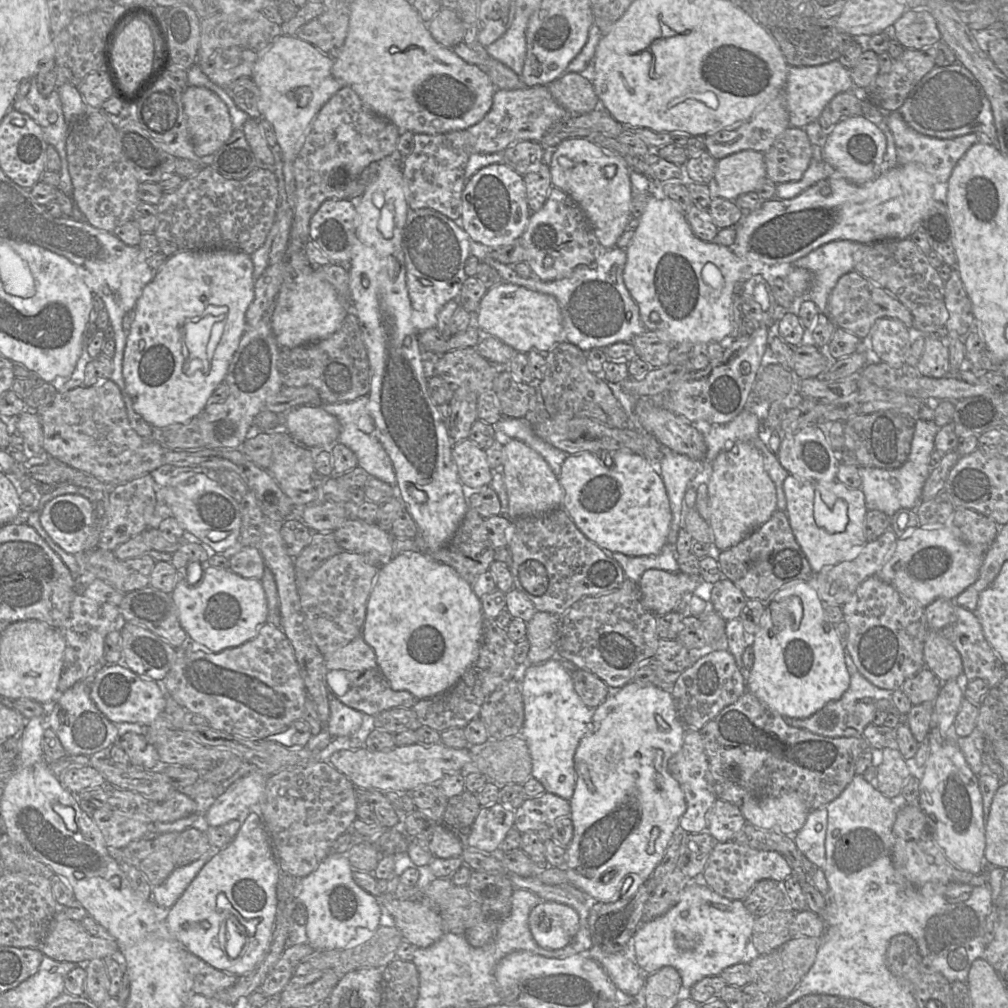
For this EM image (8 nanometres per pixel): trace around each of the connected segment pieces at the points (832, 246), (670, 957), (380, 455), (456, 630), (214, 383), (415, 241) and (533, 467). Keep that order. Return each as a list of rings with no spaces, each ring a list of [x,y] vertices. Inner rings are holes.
[[[848,240],[831,241],[791,264],[813,275],[809,291],[796,298],[796,308],[802,301],[810,299],[820,313],[826,313],[829,297],[838,279],[854,270],[854,254],[861,244]]]
[[[690,882],[678,903],[667,913],[640,924],[631,939],[636,963],[646,975],[666,966],[675,968],[681,977],[683,991],[689,992],[703,978],[719,975],[735,964],[749,962],[748,945],[755,920],[742,900],[729,900],[702,882]]]
[[[365,395],[351,402],[328,403],[323,401],[321,407],[339,421],[340,433],[337,441],[347,446],[355,454],[358,466],[370,476],[374,476],[393,487],[396,484],[396,476],[392,462],[380,442],[371,435],[373,424],[370,419],[364,423],[369,402],[369,395]]]
[[[427,551],[405,552],[392,557],[380,567],[367,601],[366,616],[361,636],[374,650],[377,664],[393,690],[406,690],[416,700],[425,699],[450,689],[477,660],[480,649],[483,615],[481,599],[474,593],[472,584],[464,580],[453,567],[437,561]]]
[[[229,249],[184,251],[169,257],[144,287],[127,337],[123,378],[134,410],[153,427],[184,424],[199,416],[225,377],[246,331],[246,311],[254,299],[250,255]]]
[[[431,208],[408,209],[402,248],[412,307],[411,322],[418,332],[435,328],[441,308],[451,300],[458,300],[467,278],[465,263],[471,255],[470,240],[456,221],[442,213]]]
[[[511,439],[504,444],[504,460],[500,468],[508,494],[507,517],[540,516],[562,506],[563,489],[545,459],[523,442]]]

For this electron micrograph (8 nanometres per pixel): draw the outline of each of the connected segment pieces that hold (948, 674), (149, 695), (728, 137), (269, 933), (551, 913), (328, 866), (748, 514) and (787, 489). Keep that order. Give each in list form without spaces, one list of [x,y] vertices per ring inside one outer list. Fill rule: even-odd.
[[[927,630],[923,658],[926,667],[940,679],[941,683],[956,679],[963,673],[959,652],[950,640],[940,634],[940,630]]]
[[[122,663],[102,666],[90,688],[90,697],[98,709],[113,723],[150,725],[165,710],[166,692],[162,684],[143,678]]]
[[[784,89],[784,92],[779,94],[750,120],[733,129],[725,129],[705,136],[705,150],[708,151],[709,154],[717,161],[743,150],[754,150],[764,153],[789,127],[789,113]]]
[[[253,811],[236,837],[212,856],[169,909],[166,918],[169,933],[188,952],[212,967],[236,976],[249,973],[263,960],[273,938],[280,873],[263,819]],[[221,911],[236,916],[245,928],[246,941],[236,959],[229,958],[219,942]]]
[[[542,901],[529,914],[529,928],[539,946],[558,950],[567,946],[577,934],[579,916],[569,905]]]
[[[329,854],[315,871],[294,886],[294,899],[303,903],[307,911],[302,938],[314,951],[354,947],[367,940],[379,925],[379,904],[373,895],[355,883],[353,871],[345,855]]]
[[[749,441],[736,442],[731,449],[716,456],[707,489],[709,525],[713,531],[714,545],[719,551],[737,545],[767,522],[777,510],[775,485],[765,471],[760,451]]]
[[[788,474],[783,483],[786,515],[792,533],[805,554],[813,574],[828,565],[856,556],[867,542],[864,522],[868,512],[863,491],[839,482],[805,482]]]

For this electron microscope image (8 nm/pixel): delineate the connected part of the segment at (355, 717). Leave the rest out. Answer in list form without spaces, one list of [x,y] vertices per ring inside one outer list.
[[[329,686],[329,719],[327,729],[331,737],[350,736],[366,724],[366,715],[343,704]]]

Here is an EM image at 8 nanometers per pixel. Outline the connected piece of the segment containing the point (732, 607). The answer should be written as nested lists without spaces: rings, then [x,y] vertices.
[[[722,577],[712,586],[710,605],[724,620],[740,617],[746,605],[743,592],[729,579]]]

